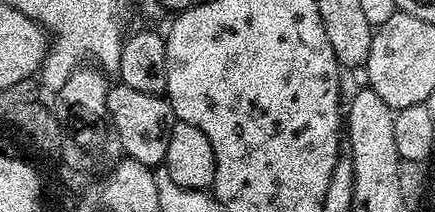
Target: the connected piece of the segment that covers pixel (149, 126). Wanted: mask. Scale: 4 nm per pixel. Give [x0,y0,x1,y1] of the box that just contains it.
[107,82,175,166]

